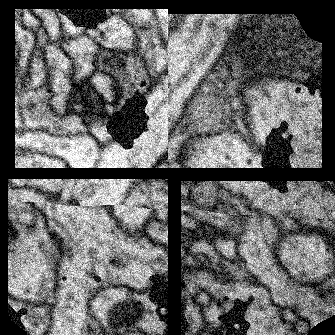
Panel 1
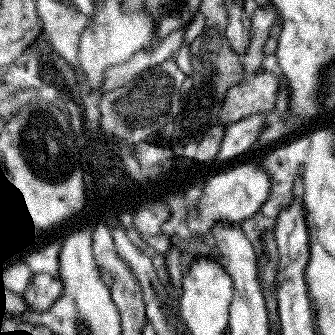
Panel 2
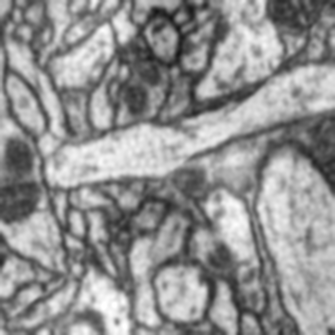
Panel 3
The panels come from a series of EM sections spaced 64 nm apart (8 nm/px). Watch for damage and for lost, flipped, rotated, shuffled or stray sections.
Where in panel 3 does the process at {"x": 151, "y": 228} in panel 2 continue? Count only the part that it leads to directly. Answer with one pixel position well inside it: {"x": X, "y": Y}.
{"x": 151, "y": 213}

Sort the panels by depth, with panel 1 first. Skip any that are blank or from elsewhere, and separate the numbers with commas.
1, 3, 2

